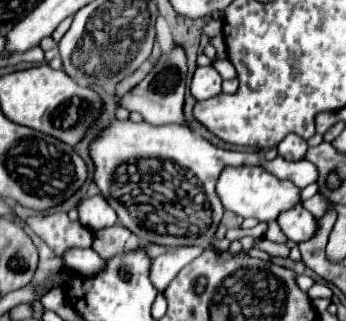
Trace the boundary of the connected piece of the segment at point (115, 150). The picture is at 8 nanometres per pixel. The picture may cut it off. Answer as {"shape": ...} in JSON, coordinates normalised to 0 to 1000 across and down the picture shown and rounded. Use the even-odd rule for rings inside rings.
{"shape":[[[332,374],[280,436],[263,449],[263,492],[275,505],[275,573],[309,617],[321,648],[338,660],[344,692],[373,710],[408,754],[442,754],[465,766],[581,766],[592,773],[621,735],[627,704],[645,679],[645,636],[621,598],[621,573],[656,517],[720,517],[749,511],[749,474],[685,474],[645,467],[604,436],[564,424],[546,399],[506,386],[436,393],[425,380],[350,380]]]}

